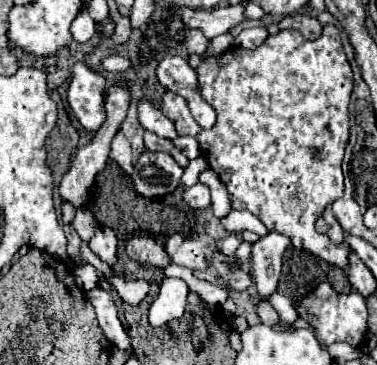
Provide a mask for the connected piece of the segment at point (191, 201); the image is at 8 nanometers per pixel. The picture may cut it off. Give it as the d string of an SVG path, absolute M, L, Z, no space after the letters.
M197 183L189 189L185 189L183 193L183 201L193 207L193 209L205 209L211 205L211 193L209 193L209 187L203 185L203 183Z

